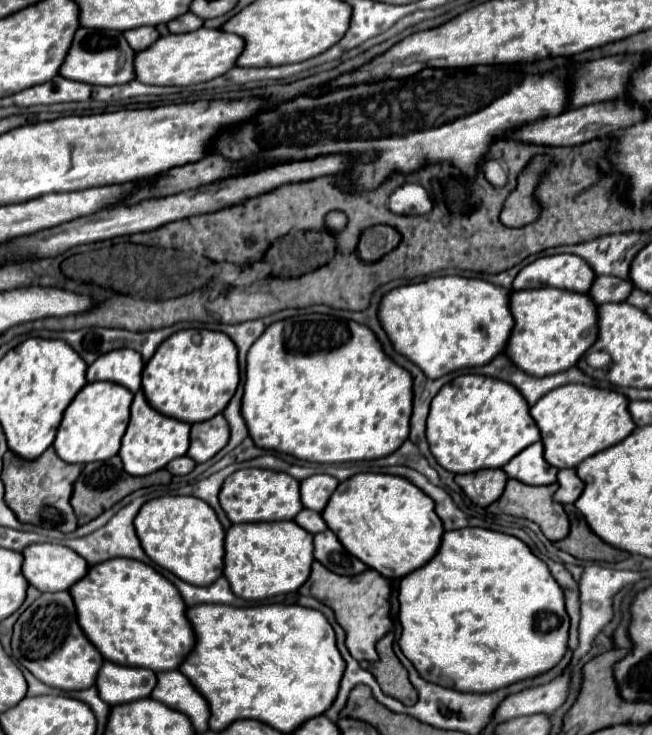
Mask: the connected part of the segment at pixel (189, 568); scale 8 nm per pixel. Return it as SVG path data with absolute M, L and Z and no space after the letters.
M159 497L147 501L137 517L135 531L143 551L163 569L191 585L211 585L223 575L225 531L215 511L197 497Z

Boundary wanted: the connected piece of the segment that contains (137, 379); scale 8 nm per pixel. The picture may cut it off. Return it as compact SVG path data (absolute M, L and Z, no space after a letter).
M117 349L99 357L87 369L87 381L111 381L127 387L131 393L137 393L141 389L141 371L143 361L137 351Z

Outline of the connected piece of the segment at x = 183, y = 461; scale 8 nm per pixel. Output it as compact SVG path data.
M177 457L175 461L171 461L171 465L167 465L167 471L171 475L187 475L191 473L195 467L195 461L191 461L189 457Z

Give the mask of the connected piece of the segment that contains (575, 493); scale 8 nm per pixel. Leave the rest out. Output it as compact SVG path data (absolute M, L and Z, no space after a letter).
M563 469L557 475L559 489L555 491L555 501L559 503L575 503L583 493L583 481L577 477L575 469Z

